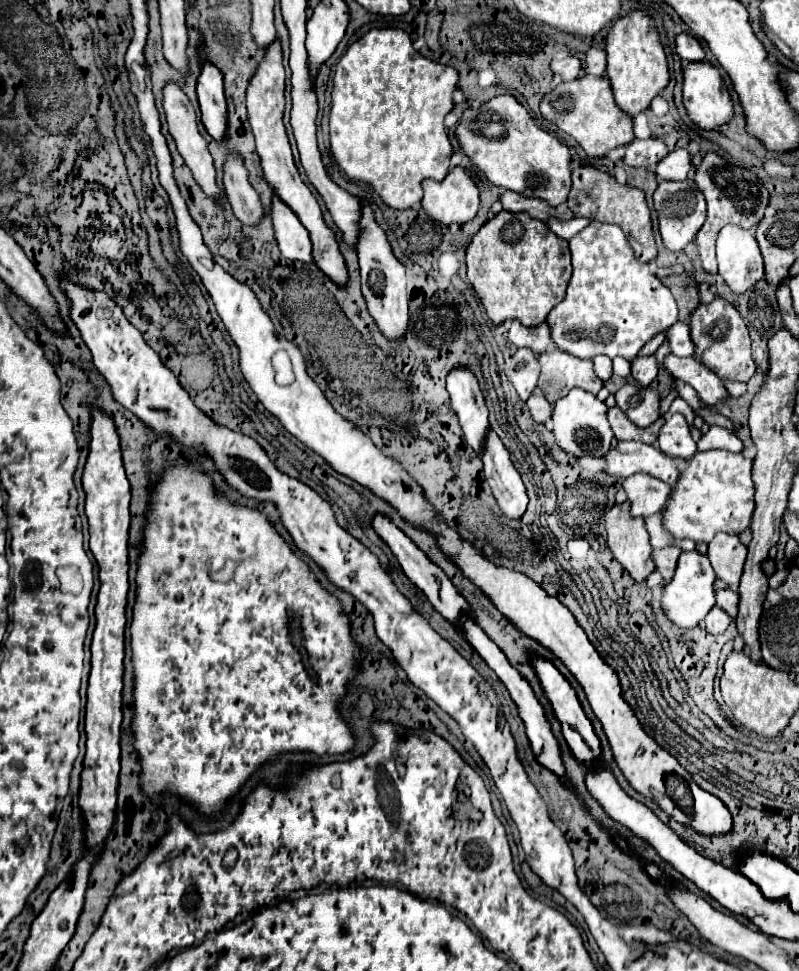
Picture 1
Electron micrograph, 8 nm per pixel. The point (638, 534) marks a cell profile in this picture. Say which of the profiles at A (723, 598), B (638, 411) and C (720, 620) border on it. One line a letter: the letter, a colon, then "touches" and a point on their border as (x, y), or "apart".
A: apart
B: apart
C: apart

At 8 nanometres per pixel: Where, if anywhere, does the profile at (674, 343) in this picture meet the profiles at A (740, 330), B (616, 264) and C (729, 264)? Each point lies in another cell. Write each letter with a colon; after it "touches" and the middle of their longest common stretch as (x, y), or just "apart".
A: touches (691, 339)
B: touches (670, 325)
C: apart

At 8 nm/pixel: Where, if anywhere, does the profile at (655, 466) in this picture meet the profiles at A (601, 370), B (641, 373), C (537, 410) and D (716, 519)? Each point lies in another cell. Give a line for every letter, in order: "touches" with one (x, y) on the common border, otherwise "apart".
A: apart
B: apart
C: apart
D: touches (678, 475)

